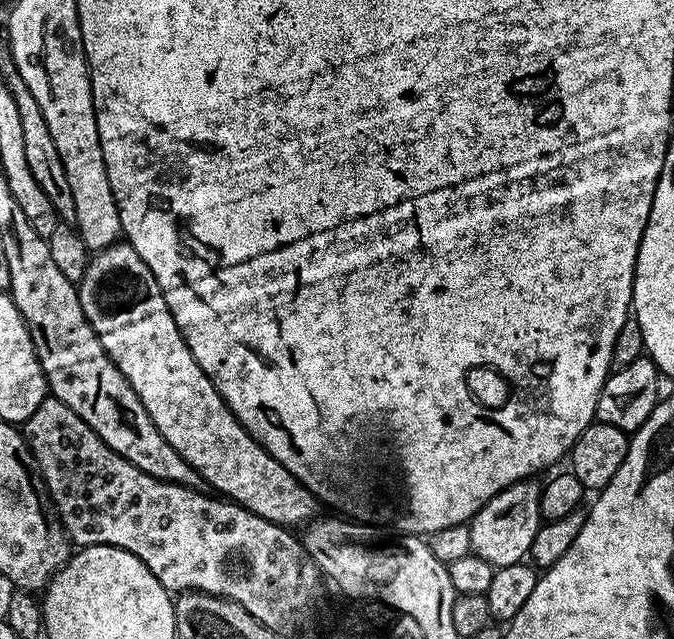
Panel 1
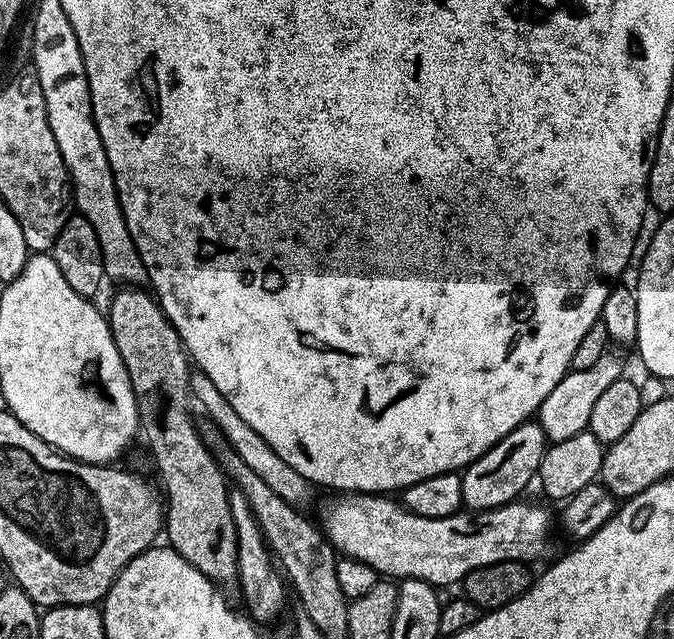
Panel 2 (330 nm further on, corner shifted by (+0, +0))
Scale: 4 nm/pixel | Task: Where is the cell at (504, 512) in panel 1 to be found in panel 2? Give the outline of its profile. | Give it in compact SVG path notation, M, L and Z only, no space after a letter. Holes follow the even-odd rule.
M604 352L602 358L598 358L598 362L594 362L594 366L589 366L586 370L570 370L562 378L562 382L558 382L558 386L554 386L550 394L546 394L546 402L542 402L539 407L536 420L549 443L564 442L578 433L587 431L591 411L602 395L602 390L606 390L625 375L624 360L615 356L614 352Z

